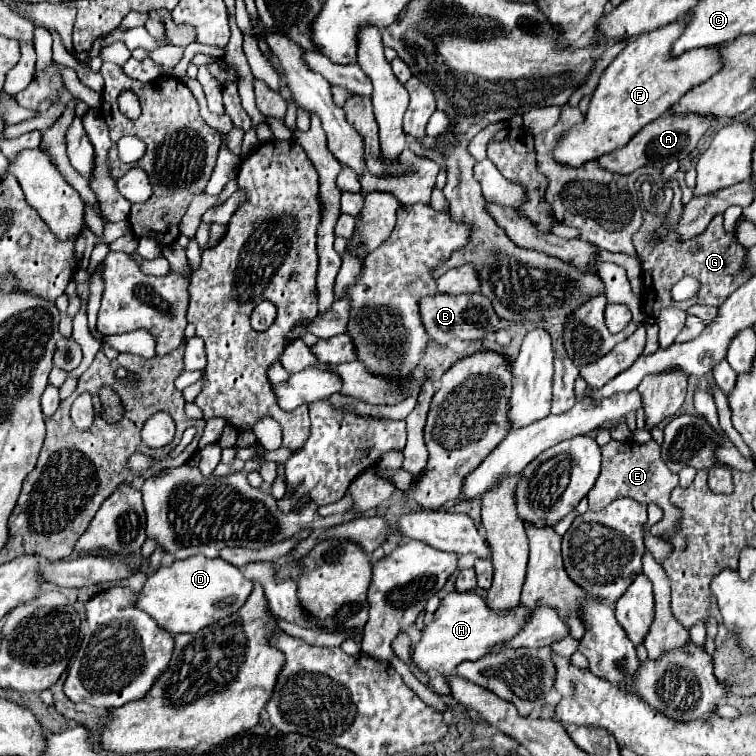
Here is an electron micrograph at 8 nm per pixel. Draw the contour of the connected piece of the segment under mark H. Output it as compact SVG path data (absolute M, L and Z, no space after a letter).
M449 592L435 610L433 622L423 626L421 640L411 646L411 662L421 672L435 670L439 674L451 676L461 662L483 658L485 654L489 654L489 646L505 642L505 638L513 638L513 634L521 630L525 618L531 612L533 610L519 604L509 614L497 614L495 610L489 610L489 606L485 606L485 600L475 592Z

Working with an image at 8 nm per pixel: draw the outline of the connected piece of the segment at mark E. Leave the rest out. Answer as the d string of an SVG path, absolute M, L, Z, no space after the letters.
M609 440L605 446L601 446L603 452L603 466L601 476L597 480L597 486L589 492L589 510L603 510L605 504L611 504L617 498L633 498L643 504L657 504L663 510L663 518L652 528L650 533L654 536L661 534L677 533L681 511L673 508L670 502L671 492L675 486L679 486L679 476L667 470L659 456L659 444L647 442L647 444L635 444L635 442L617 442Z

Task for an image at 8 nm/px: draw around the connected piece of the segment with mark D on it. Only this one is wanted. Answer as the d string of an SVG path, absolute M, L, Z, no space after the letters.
M191 556L185 560L175 560L171 566L155 570L147 580L143 590L137 594L135 606L147 612L157 626L169 634L197 632L241 608L253 590L253 582L245 580L239 568L225 562L223 558Z

